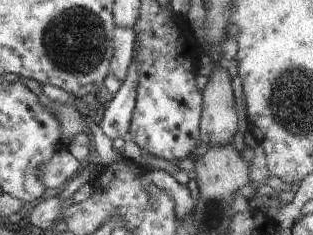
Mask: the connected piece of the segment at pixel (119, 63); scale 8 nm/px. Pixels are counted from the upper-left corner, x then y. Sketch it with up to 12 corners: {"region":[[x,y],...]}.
{"region":[[115,27],[114,57],[104,82],[117,93],[134,58],[136,35]]}

